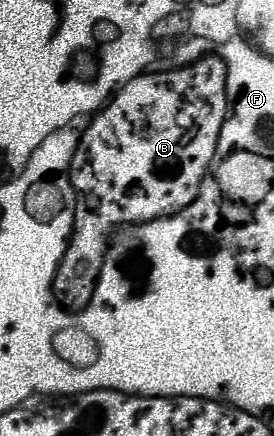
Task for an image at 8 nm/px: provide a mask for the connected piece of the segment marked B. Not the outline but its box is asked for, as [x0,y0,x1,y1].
[52,55,226,311]

